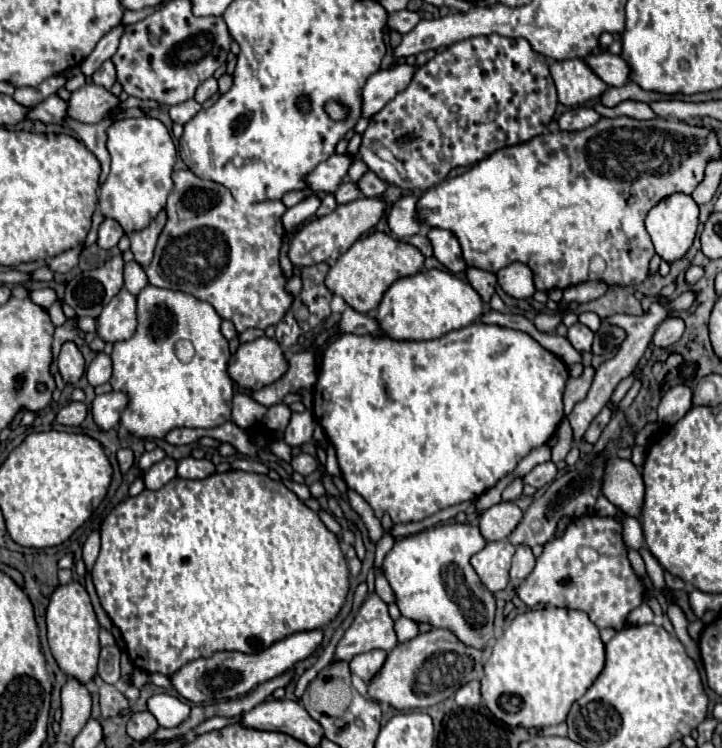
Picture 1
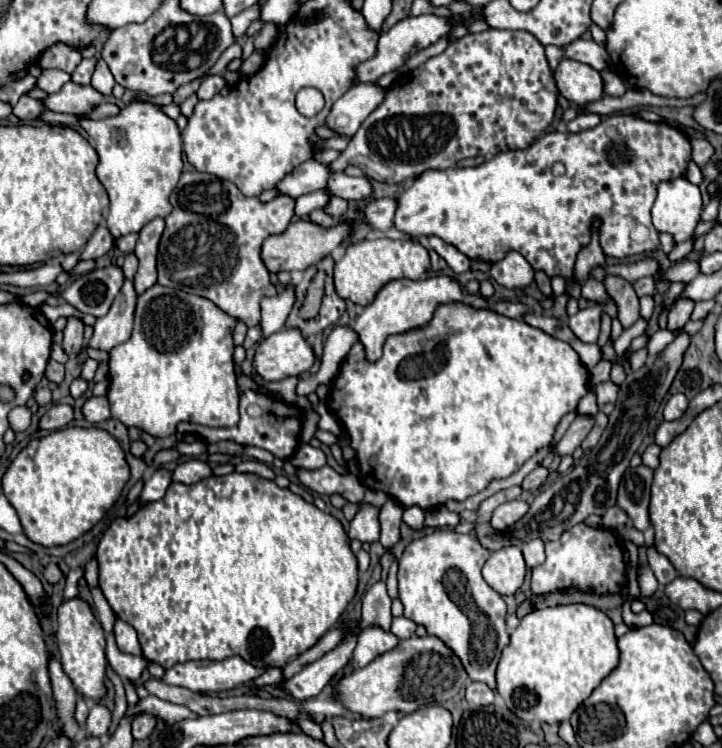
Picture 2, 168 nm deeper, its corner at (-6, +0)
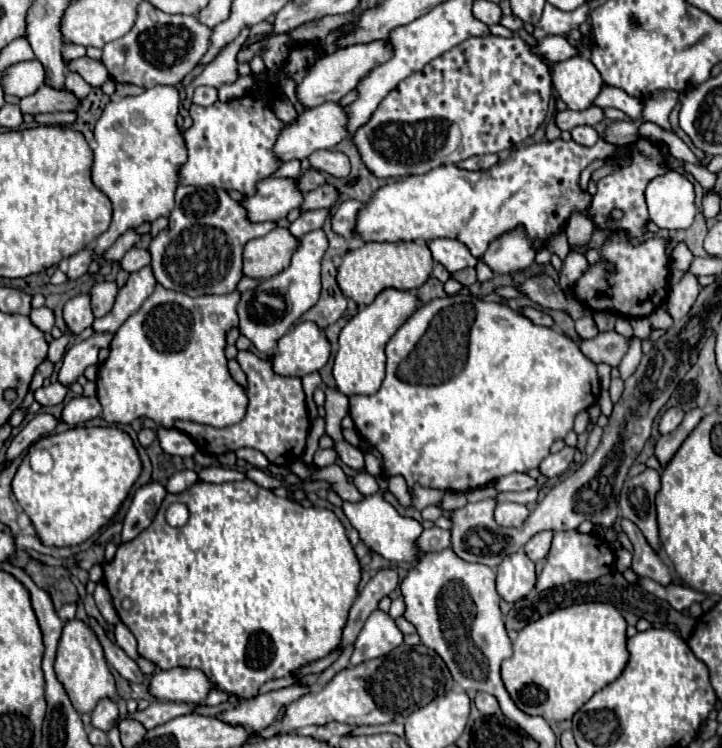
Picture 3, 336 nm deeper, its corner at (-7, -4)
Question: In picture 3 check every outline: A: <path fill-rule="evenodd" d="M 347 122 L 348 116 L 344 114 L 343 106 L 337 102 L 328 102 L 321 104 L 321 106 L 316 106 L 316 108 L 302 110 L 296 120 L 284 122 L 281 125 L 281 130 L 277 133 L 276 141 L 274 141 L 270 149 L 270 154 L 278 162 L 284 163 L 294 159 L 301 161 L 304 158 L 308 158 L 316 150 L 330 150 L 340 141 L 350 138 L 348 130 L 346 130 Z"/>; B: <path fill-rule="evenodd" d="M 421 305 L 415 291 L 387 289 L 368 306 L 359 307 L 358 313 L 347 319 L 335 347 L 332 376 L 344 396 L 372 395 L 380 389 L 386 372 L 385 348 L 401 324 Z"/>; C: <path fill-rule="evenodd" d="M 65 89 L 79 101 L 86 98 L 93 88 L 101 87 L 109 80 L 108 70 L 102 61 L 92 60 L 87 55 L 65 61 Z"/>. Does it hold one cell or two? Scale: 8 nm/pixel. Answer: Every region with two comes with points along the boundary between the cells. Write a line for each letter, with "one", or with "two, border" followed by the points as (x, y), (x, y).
A: one
B: one
C: two, border (66, 71), (75, 71), (93, 87)

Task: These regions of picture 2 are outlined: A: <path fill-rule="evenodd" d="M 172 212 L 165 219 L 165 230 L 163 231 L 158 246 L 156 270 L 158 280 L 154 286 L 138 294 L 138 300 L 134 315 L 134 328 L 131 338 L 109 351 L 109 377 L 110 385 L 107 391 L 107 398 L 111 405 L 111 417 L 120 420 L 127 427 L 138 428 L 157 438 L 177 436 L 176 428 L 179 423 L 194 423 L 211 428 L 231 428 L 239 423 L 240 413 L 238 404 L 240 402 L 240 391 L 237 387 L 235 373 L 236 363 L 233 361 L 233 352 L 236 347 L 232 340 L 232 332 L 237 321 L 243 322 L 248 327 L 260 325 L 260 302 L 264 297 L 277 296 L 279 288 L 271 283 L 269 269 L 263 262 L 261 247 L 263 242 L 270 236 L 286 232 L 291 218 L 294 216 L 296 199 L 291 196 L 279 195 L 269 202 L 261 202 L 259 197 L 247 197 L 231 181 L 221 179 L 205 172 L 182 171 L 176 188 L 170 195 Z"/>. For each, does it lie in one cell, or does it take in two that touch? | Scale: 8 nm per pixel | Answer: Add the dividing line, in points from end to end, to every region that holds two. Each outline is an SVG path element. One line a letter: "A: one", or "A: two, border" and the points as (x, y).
A: two, border (157, 283), (209, 299), (222, 311), (225, 311), (237, 320)

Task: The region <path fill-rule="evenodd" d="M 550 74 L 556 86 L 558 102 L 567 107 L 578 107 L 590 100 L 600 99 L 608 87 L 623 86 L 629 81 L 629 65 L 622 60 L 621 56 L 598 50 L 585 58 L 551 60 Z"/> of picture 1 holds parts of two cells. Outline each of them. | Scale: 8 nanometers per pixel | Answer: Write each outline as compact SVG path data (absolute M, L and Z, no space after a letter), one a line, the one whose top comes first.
M598 50L582 59L608 87L623 86L629 81L629 65L621 56Z
M582 58L551 60L550 74L556 86L558 102L567 107L583 106L585 102L600 99L608 89Z

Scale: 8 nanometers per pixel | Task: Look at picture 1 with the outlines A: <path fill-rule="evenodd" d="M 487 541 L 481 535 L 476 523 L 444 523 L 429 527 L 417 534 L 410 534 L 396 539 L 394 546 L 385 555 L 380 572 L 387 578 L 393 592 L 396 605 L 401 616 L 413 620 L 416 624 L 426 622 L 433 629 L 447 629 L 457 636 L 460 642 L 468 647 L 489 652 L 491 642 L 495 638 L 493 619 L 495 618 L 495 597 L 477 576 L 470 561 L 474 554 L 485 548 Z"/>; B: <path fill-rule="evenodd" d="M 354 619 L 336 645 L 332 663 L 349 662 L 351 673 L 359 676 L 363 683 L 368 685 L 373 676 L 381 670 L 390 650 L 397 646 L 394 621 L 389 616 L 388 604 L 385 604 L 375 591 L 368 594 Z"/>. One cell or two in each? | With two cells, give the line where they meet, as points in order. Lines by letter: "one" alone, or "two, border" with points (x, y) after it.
A: one
B: two, border (387, 653), (383, 649), (373, 648), (358, 653), (350, 663)

